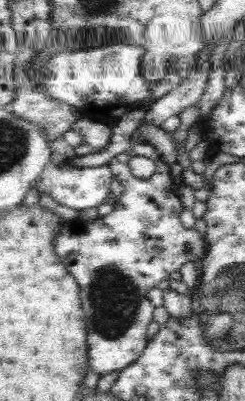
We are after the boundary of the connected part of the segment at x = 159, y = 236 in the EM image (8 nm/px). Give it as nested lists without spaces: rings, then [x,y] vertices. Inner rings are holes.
[[[141,143],[133,145],[131,151],[110,161],[114,183],[122,186],[122,194],[113,211],[95,220],[65,221],[61,233],[55,239],[55,251],[62,257],[62,263],[75,278],[80,287],[80,298],[87,330],[87,367],[103,376],[112,371],[121,372],[139,355],[148,341],[147,328],[153,321],[153,304],[147,299],[147,291],[153,289],[168,275],[180,270],[186,262],[197,264],[205,252],[206,242],[199,231],[184,229],[179,220],[183,211],[179,187],[174,183],[170,167],[165,164],[155,147]],[[141,155],[155,162],[155,173],[149,179],[134,177],[129,168],[129,159]]]

